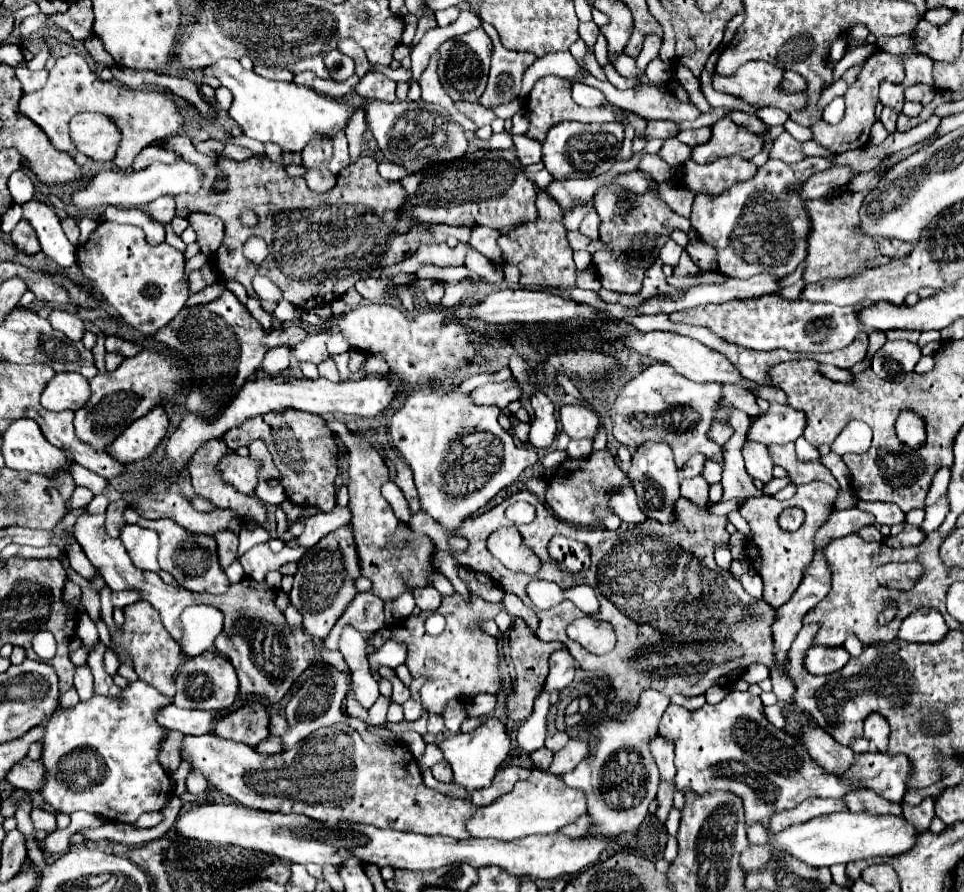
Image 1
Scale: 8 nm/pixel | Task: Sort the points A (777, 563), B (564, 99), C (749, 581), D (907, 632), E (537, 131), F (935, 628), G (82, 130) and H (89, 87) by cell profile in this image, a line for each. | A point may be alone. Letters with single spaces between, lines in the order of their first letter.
A
B E
C
D F
G
H

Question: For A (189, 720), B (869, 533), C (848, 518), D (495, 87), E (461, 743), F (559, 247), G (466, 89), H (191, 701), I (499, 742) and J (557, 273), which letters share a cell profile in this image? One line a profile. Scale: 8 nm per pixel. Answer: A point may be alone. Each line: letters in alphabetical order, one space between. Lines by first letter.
A
B
C
D
E I
F J
G
H

